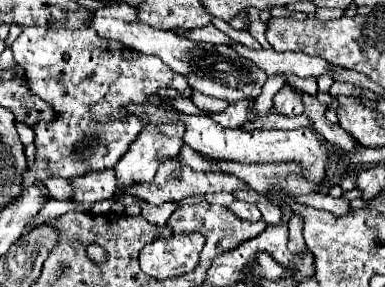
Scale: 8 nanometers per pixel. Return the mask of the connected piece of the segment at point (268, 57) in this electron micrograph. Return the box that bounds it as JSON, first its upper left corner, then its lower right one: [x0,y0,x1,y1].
[233,44,329,76]

